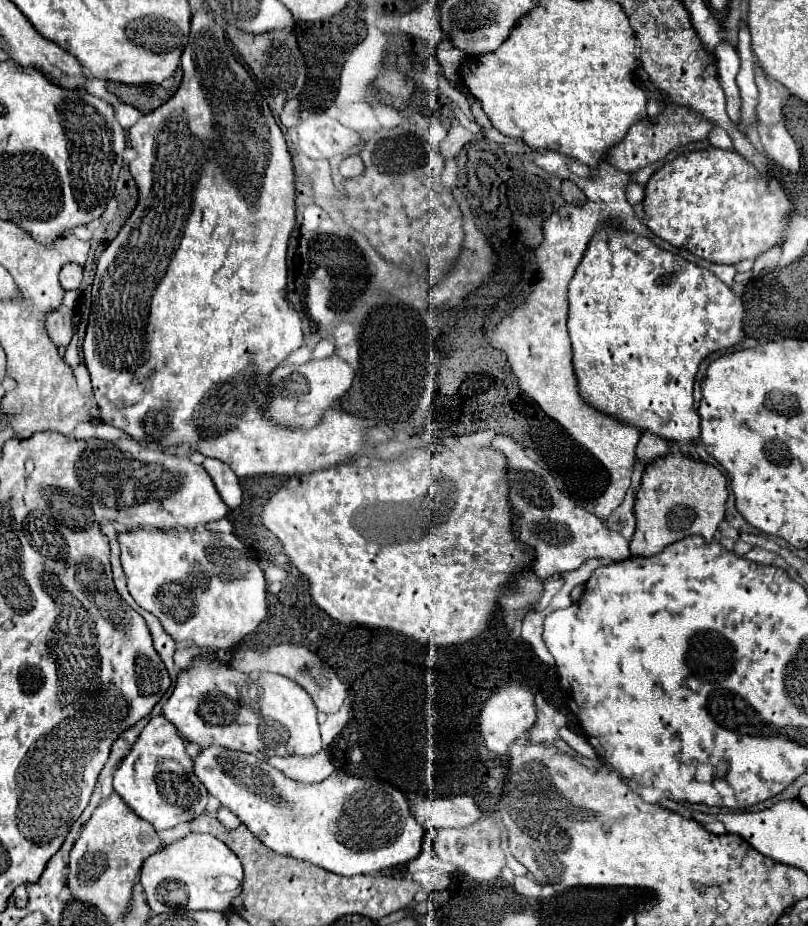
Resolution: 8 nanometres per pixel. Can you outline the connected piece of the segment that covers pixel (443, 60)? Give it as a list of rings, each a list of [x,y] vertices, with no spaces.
[[[443,40],[437,46],[437,60],[443,66],[443,74],[449,82],[457,82],[457,66],[461,66],[461,60],[465,58],[463,50],[455,48],[449,40]]]

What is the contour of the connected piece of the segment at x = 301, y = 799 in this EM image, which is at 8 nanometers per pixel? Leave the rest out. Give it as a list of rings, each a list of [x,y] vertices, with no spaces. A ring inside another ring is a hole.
[[[221,746],[203,748],[197,758],[193,758],[193,774],[207,788],[207,792],[223,806],[227,806],[239,820],[271,850],[279,854],[289,854],[315,866],[321,866],[329,872],[341,876],[355,874],[371,874],[379,870],[387,870],[397,864],[411,862],[421,852],[423,828],[411,816],[405,796],[391,788],[385,782],[373,778],[355,778],[343,772],[333,772],[319,784],[299,784],[283,776],[279,770],[269,766],[263,756],[235,752]]]

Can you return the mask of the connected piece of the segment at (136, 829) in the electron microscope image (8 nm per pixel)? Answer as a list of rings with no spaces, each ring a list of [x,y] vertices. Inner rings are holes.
[[[111,794],[97,806],[91,820],[83,826],[81,836],[69,854],[71,872],[67,886],[77,900],[89,902],[99,910],[101,906],[123,906],[123,898],[129,906],[131,890],[141,870],[143,858],[157,854],[161,848],[163,842],[159,840],[155,828],[149,822],[137,818],[137,814],[125,806],[121,796]]]

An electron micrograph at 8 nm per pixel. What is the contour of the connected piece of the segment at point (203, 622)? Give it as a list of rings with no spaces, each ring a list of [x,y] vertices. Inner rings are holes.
[[[141,528],[119,534],[119,544],[129,594],[141,608],[159,618],[161,626],[175,642],[195,642],[195,646],[207,650],[231,648],[263,620],[263,610],[267,606],[263,598],[263,570],[235,534],[193,532],[185,528],[151,532]]]

